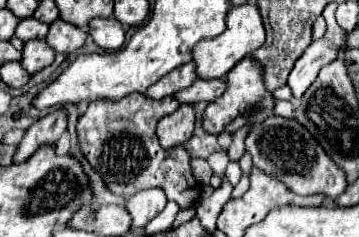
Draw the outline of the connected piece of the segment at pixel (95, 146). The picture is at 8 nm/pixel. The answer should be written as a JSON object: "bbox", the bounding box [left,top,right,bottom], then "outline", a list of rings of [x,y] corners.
{"bbox":[79,94,201,208],"outline":[[[129,94],[119,102],[105,102],[105,98],[91,102],[87,112],[79,118],[79,146],[115,194],[131,198],[143,188],[161,188],[167,198],[177,202],[181,208],[189,208],[199,200],[201,190],[191,174],[189,154],[181,146],[165,150],[159,146],[159,138],[155,134],[159,118],[175,112],[177,106],[179,102],[175,96],[151,100],[145,94]]]}

